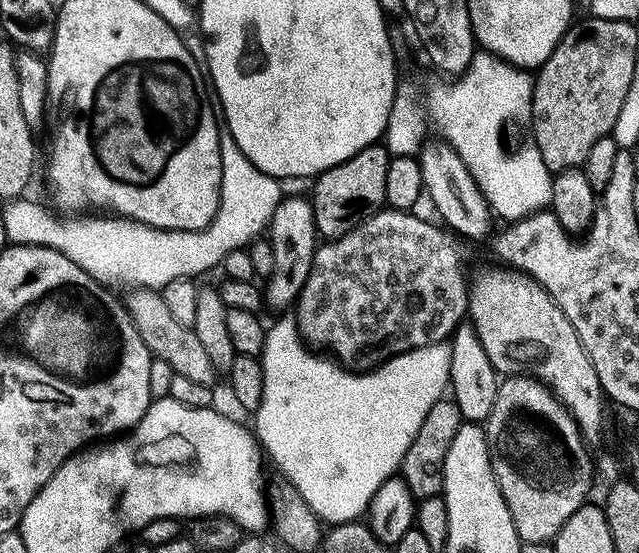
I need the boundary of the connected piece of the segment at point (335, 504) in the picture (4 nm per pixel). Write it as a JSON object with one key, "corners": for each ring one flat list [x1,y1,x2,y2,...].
{"corners":[[280,316,277,318,280,319,273,326,269,325,264,331,263,352,260,357,263,368,263,392,262,400,259,402,259,408,254,411,254,418,256,418,254,433,257,441,260,442,261,447,265,450,267,457,269,454,284,469,284,474,288,477,285,479,296,487,300,497,304,499,305,504,310,507,313,514,320,519,321,523,351,523,353,520,359,519,356,517,363,510,365,513,369,509,372,497,375,496,377,488,401,469,404,454,410,448,412,441,416,439,416,433,422,428,422,420,426,420,430,408,434,408,434,404,445,397,446,391,450,386,451,345,447,341,435,342,417,350,408,350,404,354,396,354,394,357,381,362,379,366,369,369,367,372,353,372,331,357,328,357,329,359,323,358,322,355,312,352,314,350,306,345,304,338,300,335,300,327,297,326,295,317]]}

